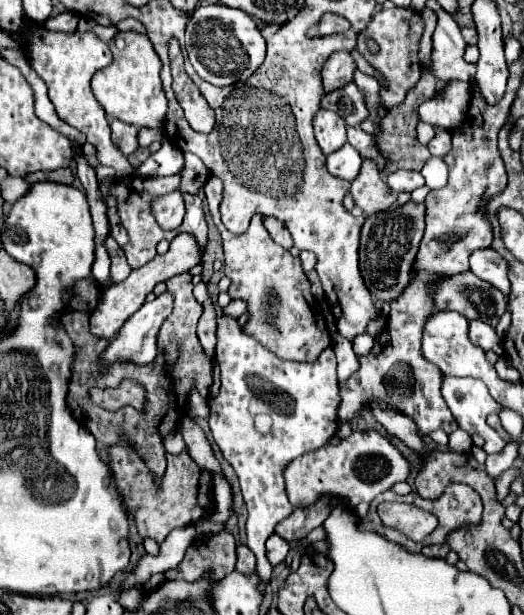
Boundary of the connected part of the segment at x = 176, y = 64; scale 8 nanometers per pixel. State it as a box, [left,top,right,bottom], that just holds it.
[169,39,215,133]

